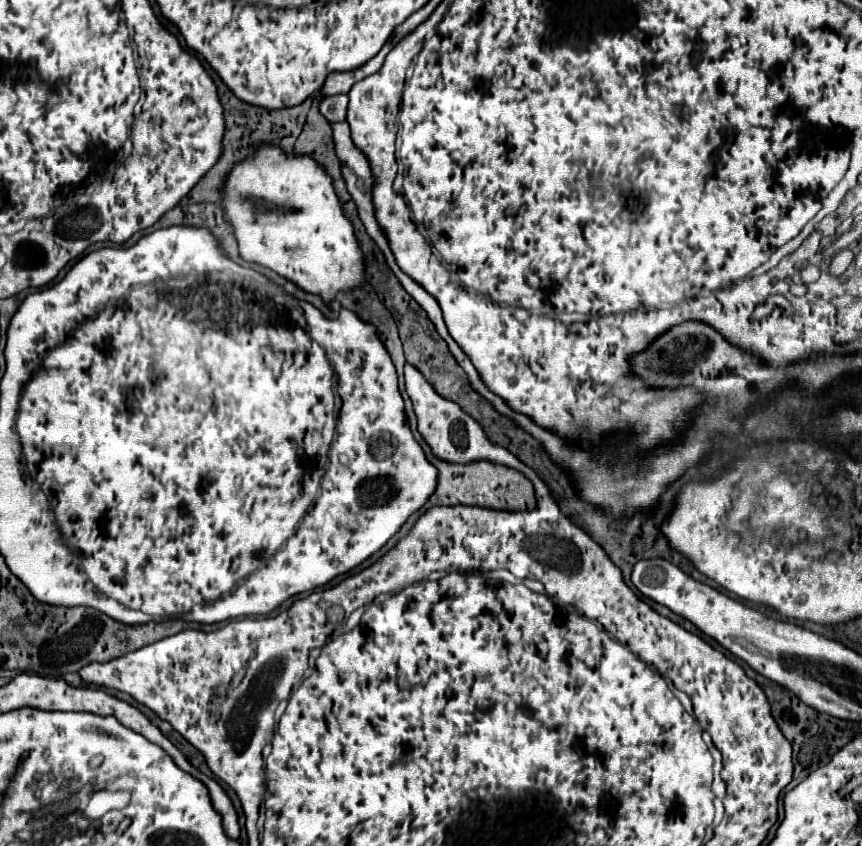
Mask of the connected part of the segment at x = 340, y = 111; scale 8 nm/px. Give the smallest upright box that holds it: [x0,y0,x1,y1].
[319,95,348,123]

